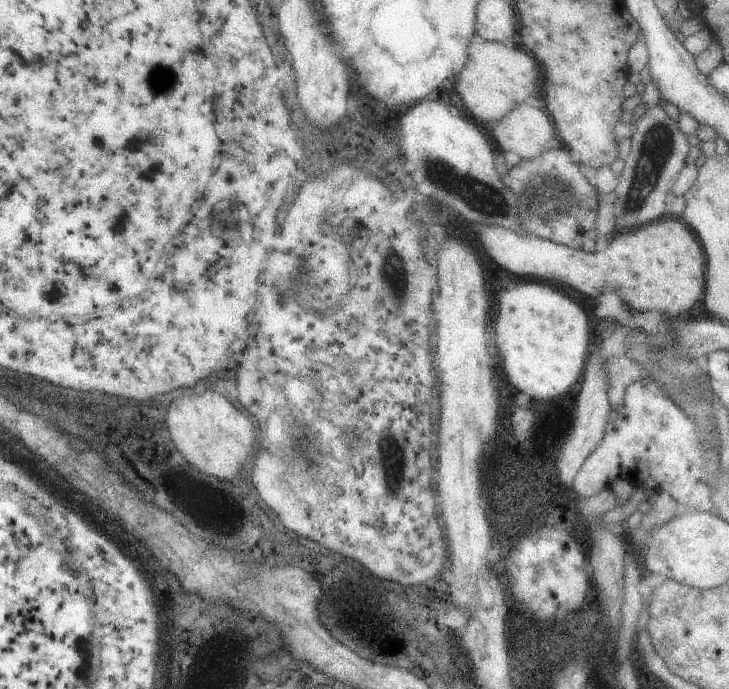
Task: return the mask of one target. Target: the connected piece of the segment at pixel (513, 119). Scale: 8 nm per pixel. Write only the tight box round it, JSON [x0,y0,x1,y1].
[486,102,560,158]

